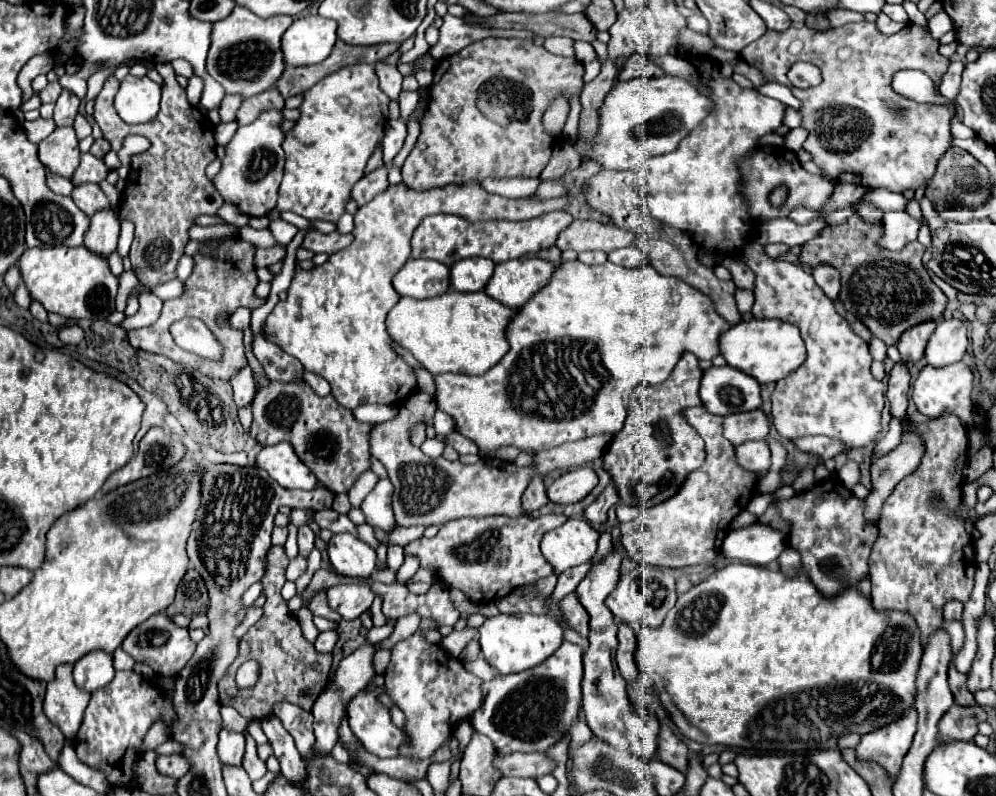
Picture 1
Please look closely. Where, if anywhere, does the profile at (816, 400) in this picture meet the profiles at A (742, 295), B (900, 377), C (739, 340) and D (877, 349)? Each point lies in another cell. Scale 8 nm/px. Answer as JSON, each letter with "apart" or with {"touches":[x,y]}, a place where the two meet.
{"A":{"touches":[754,300]},"B":{"touches":[885,390]},"C":{"touches":[800,336]},"D":{"touches":[869,352]}}

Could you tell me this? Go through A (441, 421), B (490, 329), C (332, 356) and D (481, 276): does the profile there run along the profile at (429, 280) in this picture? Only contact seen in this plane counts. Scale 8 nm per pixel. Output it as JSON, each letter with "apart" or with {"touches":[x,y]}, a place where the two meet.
{"A":"apart","B":{"touches":[426,297]},"C":{"touches":[393,278]},"D":{"touches":[449,278]}}

